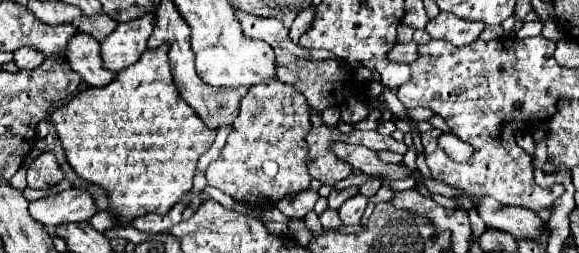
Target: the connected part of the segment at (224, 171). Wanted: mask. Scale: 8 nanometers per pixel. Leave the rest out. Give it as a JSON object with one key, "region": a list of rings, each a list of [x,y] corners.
{"region":[[[270,79],[258,83],[258,87],[250,87],[240,103],[240,113],[220,157],[206,169],[208,185],[234,197],[238,203],[258,209],[276,205],[288,193],[310,189],[310,173],[306,167],[306,135],[310,127],[310,105],[292,85]]]}

